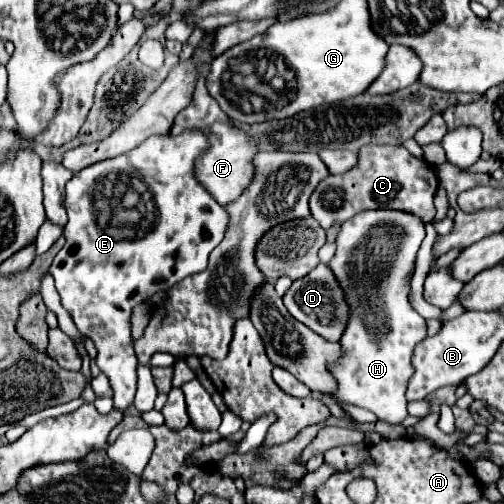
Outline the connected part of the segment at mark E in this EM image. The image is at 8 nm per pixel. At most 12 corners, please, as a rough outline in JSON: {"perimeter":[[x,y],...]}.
{"perimeter":[[202,129],[66,185],[48,271],[114,409],[132,309],[206,269],[230,217],[194,177]]}

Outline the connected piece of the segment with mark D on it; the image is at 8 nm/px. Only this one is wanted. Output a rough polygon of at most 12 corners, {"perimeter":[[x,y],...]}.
{"perimeter":[[326,265],[294,281],[284,303],[326,341],[342,337],[348,305]]}

